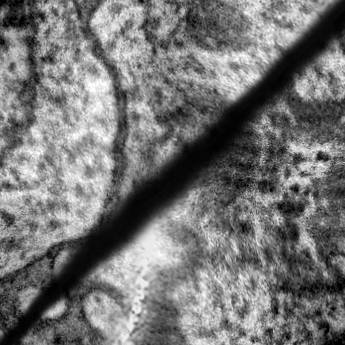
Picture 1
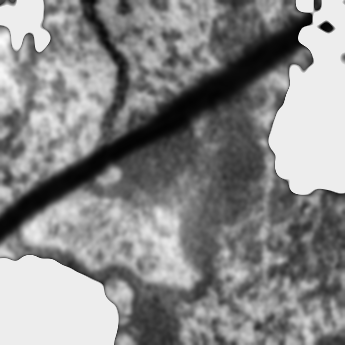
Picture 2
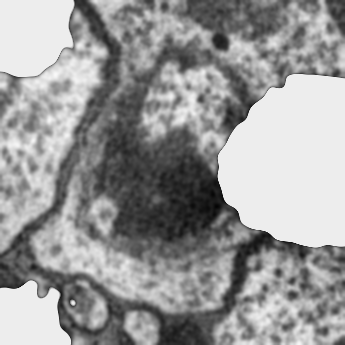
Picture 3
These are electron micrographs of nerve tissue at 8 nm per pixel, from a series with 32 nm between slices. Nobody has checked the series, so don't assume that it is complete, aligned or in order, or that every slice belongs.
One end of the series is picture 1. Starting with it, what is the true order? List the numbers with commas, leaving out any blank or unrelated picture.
1, 2, 3

